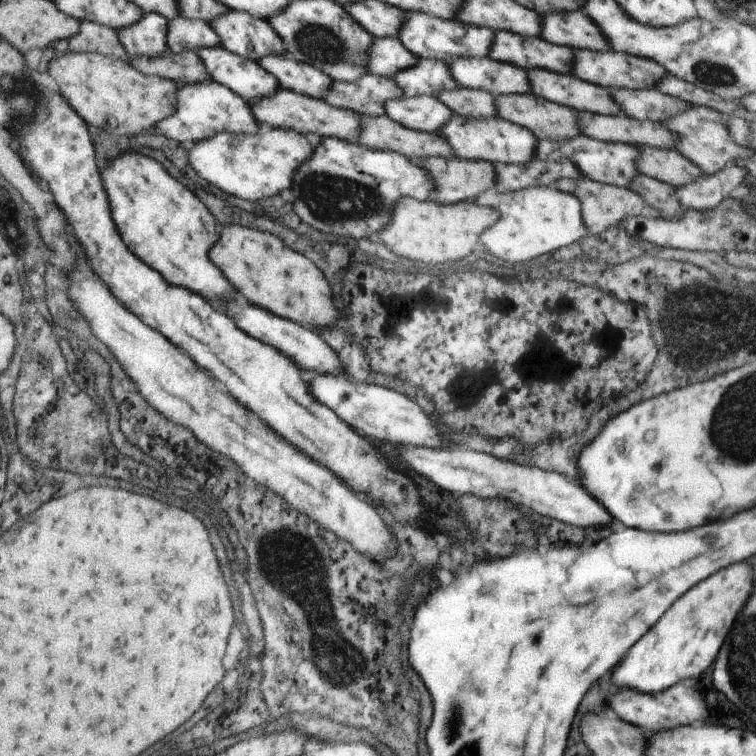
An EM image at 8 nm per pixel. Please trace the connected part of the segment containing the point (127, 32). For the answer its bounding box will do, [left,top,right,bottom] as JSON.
[119,13,170,57]

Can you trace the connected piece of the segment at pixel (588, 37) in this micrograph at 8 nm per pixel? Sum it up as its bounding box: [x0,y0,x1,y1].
[541,10,613,52]

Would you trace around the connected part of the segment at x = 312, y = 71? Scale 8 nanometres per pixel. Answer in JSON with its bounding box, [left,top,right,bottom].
[257,56,333,99]

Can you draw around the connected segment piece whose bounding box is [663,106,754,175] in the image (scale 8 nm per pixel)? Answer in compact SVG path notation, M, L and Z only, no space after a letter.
M689 106L688 110L672 116L663 124L681 138L676 151L693 161L706 175L713 175L724 170L729 164L737 163L754 153L753 150L737 143L727 125L727 118L717 110L705 106Z

